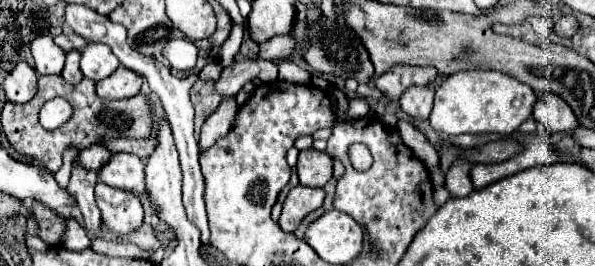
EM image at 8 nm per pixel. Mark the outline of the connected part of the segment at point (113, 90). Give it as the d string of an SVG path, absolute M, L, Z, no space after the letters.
M119 67L113 75L97 83L97 95L103 99L127 99L137 95L141 89L141 75Z

